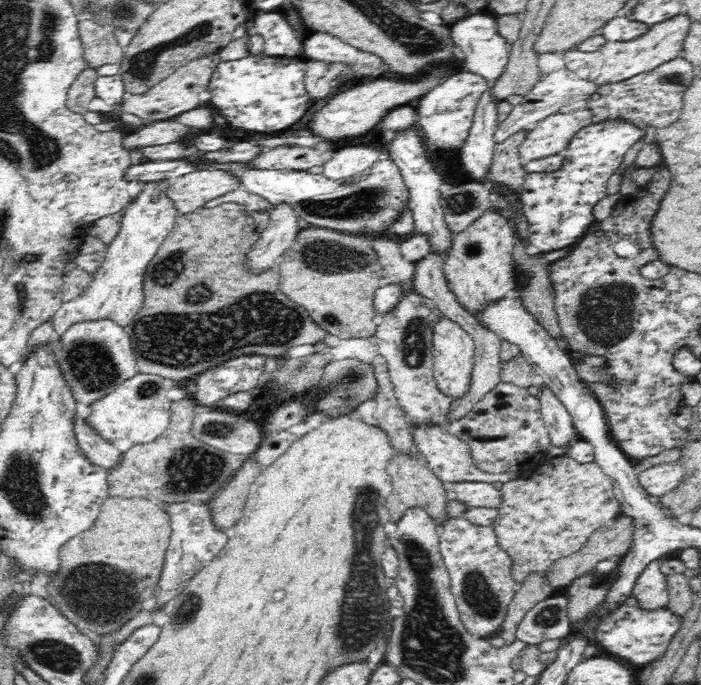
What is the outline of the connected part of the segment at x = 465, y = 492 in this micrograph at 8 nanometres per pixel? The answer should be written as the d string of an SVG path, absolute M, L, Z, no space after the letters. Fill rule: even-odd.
M455 482L449 492L468 507L498 508L502 502L501 491L488 482Z

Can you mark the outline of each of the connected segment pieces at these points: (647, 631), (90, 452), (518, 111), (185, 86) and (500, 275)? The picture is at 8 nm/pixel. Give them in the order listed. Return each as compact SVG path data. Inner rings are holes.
M634 594L622 600L622 604L608 617L601 619L599 626L592 634L591 644L606 650L608 656L618 656L625 663L634 666L646 666L649 662L660 658L666 652L672 637L682 626L683 617L678 617L669 608L656 608L646 611L638 606Z
M75 418L73 421L77 443L89 459L96 466L106 470L114 468L120 462L122 452L109 441L98 436L86 420Z
M558 70L557 72L552 72L546 77L542 77L536 86L534 86L528 95L522 98L522 102L517 106L513 106L510 115L497 126L495 131L494 141L498 144L507 140L518 132L524 130L533 130L537 122L546 119L552 114L558 113L560 108L563 106L568 106L573 102L587 100L594 92L596 92L598 86L594 85L594 82L586 80L572 80L570 79L570 72L566 70Z
M216 52L208 54L208 56L194 58L192 62L178 68L177 72L162 80L156 87L150 88L150 91L145 92L145 94L133 95L131 98L123 100L120 105L122 113L132 114L147 120L148 123L154 123L160 120L175 119L184 112L199 108L202 106L199 100L200 93L208 90L210 78L212 78L212 74L214 74L220 61L220 55Z
M495 210L487 211L478 220L474 221L468 228L462 232L453 235L452 246L445 253L446 260L444 262L443 271L448 287L452 289L452 293L456 295L458 303L464 305L464 309L468 309L471 315L478 319L478 323L485 327L485 324L479 320L479 312L488 304L500 301L512 289L517 289L516 272L514 269L515 262L512 258L512 246L514 246L514 226L512 222L507 220L500 212Z

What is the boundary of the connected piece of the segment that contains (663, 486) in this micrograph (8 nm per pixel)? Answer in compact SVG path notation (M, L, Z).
M670 462L651 466L638 472L641 487L653 497L661 497L674 490L684 478L684 469L680 462Z

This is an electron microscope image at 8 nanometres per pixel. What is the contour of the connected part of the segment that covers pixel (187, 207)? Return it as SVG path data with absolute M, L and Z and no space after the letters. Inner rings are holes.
M222 169L195 170L170 180L166 195L180 215L204 207L207 202L240 187L240 179Z

